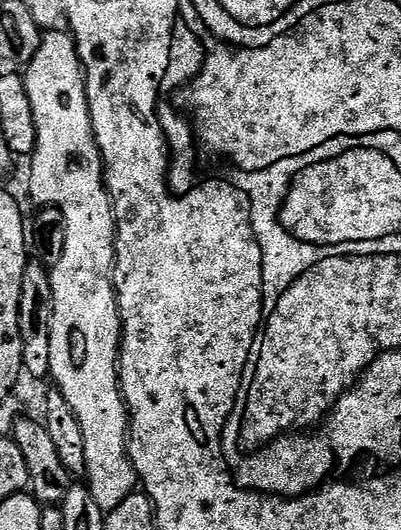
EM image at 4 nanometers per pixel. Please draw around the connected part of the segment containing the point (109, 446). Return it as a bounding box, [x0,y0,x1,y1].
[22,30,138,512]

